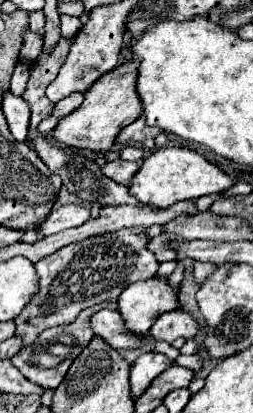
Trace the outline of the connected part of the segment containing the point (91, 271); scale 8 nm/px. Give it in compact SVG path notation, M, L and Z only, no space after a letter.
M122 228L118 232L90 236L82 242L68 244L36 262L40 292L16 318L16 336L22 336L24 346L28 346L42 330L74 322L84 308L116 302L126 286L152 278L158 272L158 266L156 256L148 250L146 228Z

